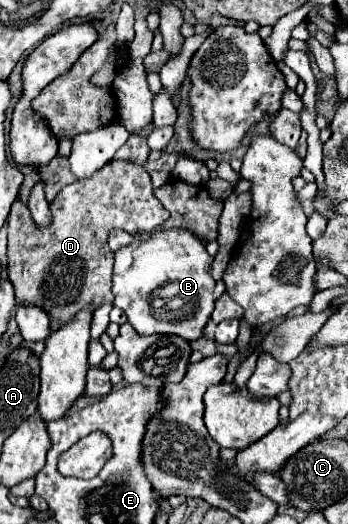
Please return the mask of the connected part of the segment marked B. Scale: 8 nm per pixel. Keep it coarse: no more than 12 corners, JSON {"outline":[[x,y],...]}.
{"outline":[[184,229],[116,251],[138,335],[202,337],[212,257]]}

